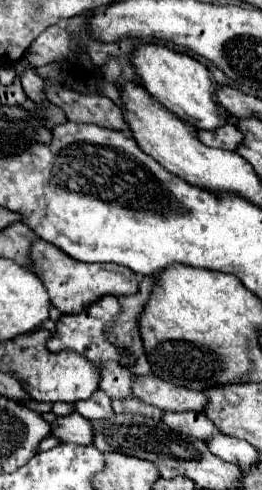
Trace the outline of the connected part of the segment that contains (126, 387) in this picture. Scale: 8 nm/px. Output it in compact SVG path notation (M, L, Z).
M103 365L99 369L101 383L99 387L111 397L111 399L127 399L133 397L133 379L135 375L121 367L121 365Z

